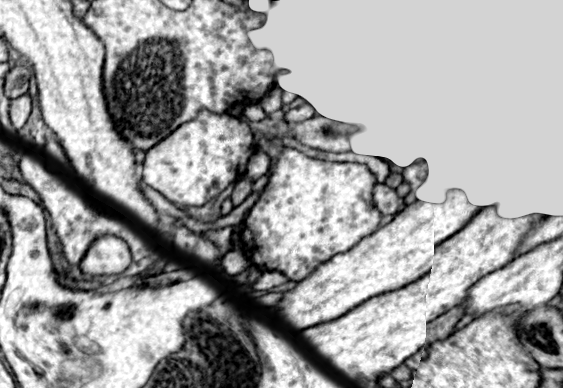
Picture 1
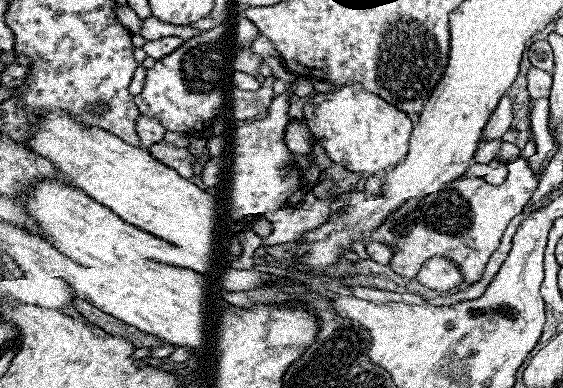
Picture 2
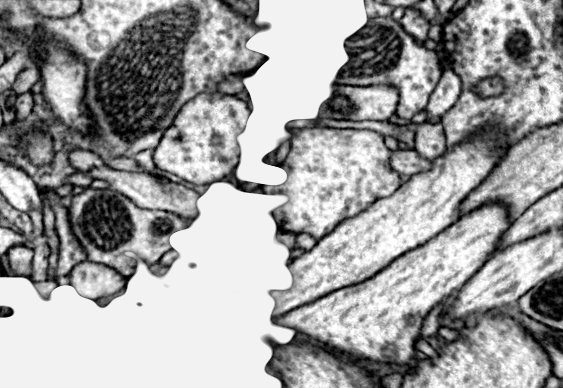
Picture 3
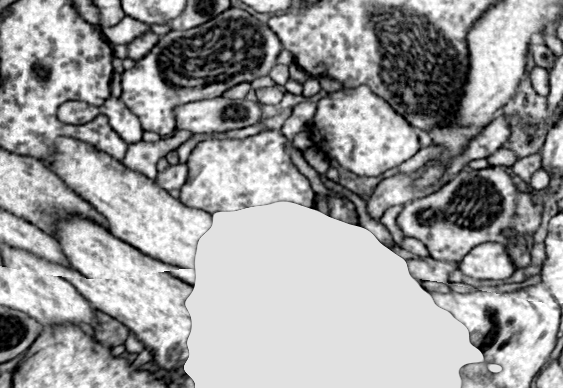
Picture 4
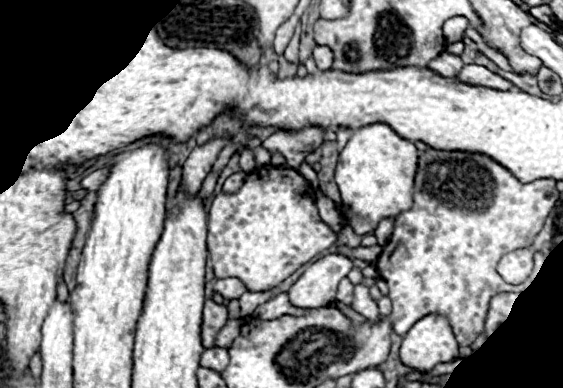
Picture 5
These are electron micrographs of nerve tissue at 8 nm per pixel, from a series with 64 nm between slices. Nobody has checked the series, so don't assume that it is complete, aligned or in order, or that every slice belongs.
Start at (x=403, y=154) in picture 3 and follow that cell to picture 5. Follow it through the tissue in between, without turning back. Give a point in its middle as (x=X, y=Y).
(x=231, y=289)

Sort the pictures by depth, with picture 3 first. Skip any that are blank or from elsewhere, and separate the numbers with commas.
3, 4, 1, 2, 5

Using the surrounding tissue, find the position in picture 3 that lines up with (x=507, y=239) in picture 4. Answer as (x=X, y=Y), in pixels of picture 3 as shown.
(x=76, y=262)

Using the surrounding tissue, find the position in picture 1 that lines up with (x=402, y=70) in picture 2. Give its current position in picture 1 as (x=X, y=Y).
(x=154, y=99)

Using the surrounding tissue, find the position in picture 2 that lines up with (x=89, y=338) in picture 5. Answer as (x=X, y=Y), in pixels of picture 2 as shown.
(x=77, y=247)

